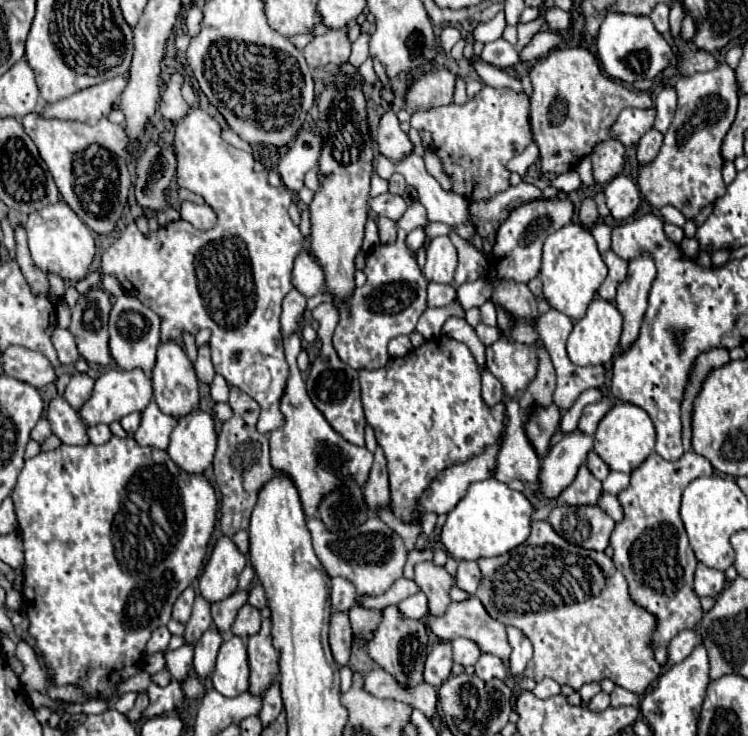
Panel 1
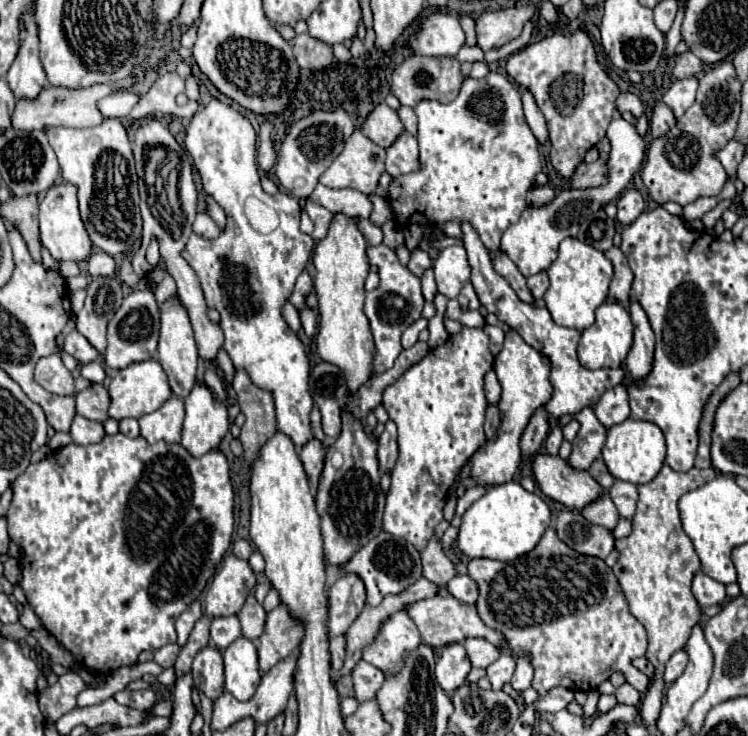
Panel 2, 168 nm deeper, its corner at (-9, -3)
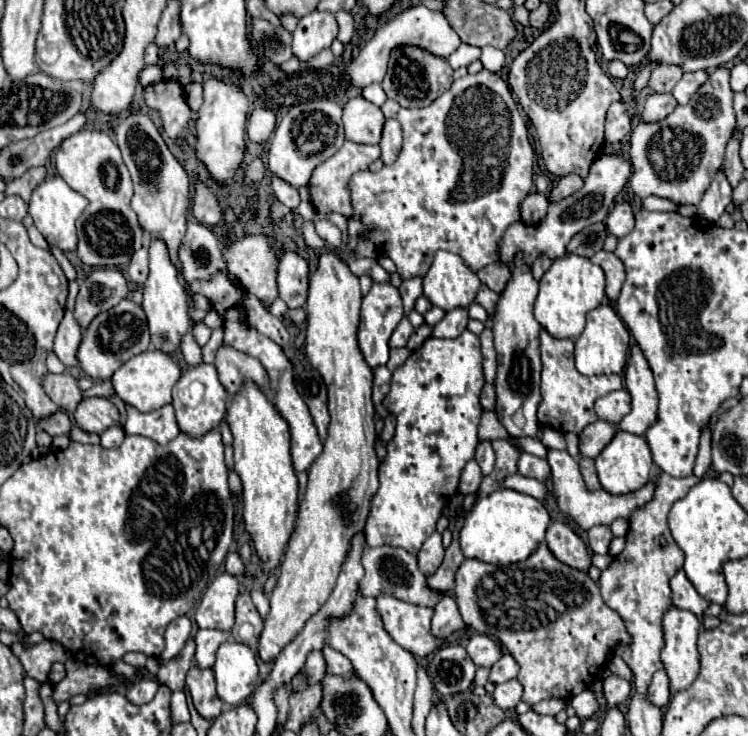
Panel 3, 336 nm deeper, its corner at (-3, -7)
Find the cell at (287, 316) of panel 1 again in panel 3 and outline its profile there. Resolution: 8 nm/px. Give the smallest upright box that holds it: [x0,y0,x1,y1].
[278,251,308,309]

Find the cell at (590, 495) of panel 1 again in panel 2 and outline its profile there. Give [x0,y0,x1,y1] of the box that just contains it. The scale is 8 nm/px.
[582,495,618,529]

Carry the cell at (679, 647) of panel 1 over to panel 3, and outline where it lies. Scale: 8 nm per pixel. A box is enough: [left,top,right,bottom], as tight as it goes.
[648,669,670,707]

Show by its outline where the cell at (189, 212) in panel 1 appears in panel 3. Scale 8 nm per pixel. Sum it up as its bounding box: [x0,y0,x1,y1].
[180,221,226,283]

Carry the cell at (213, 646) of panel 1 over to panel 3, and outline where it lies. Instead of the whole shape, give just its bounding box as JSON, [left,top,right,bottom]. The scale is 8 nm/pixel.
[186,665,222,719]

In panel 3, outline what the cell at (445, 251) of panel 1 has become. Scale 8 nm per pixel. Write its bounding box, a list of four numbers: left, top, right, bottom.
[424,251,480,311]

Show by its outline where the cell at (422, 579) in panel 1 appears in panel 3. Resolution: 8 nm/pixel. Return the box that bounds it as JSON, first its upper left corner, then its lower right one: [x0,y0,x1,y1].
[418,533,444,577]

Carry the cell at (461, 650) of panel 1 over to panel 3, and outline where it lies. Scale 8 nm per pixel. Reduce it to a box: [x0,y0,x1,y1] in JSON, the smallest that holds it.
[466,635,502,667]

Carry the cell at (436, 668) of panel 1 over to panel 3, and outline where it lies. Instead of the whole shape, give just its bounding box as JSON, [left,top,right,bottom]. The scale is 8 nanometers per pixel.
[428,643,476,695]

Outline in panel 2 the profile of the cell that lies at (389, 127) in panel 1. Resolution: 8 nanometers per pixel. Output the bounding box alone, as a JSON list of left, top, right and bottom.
[362,103,404,147]

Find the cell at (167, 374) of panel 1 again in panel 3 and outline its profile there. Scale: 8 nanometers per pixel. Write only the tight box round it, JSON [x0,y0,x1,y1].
[142,241,190,355]

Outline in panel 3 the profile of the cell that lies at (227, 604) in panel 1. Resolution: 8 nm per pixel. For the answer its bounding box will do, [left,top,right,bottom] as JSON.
[194,629,230,667]

